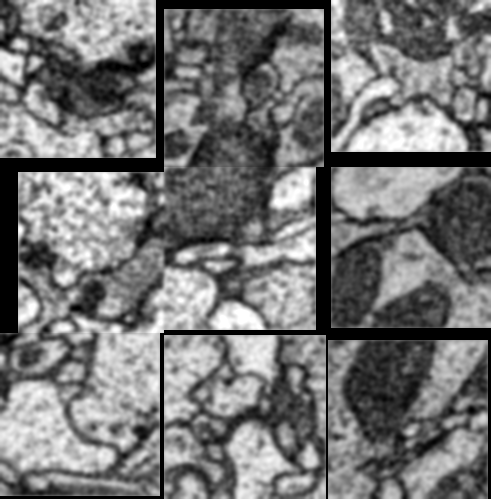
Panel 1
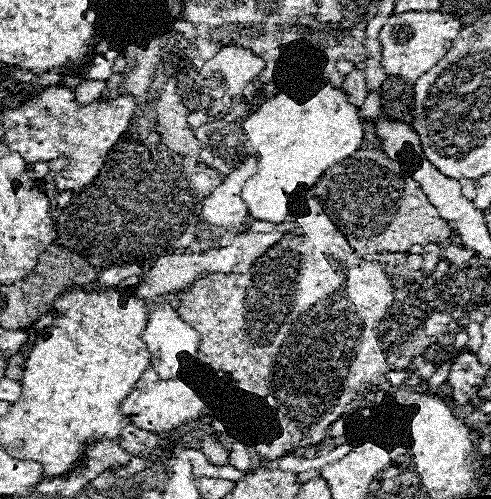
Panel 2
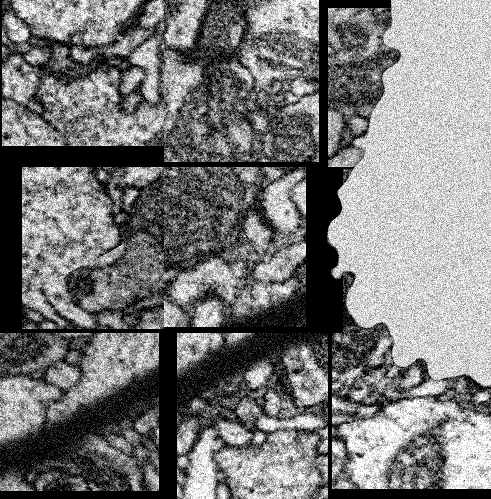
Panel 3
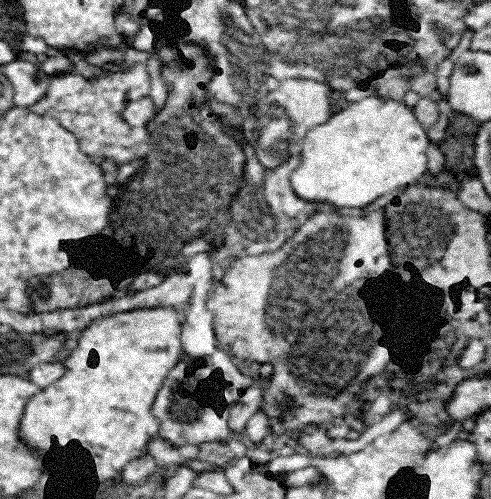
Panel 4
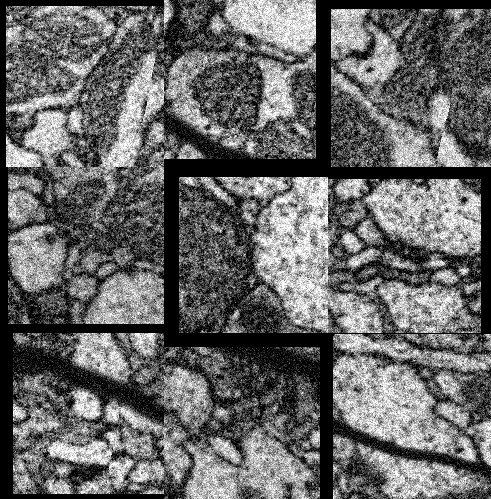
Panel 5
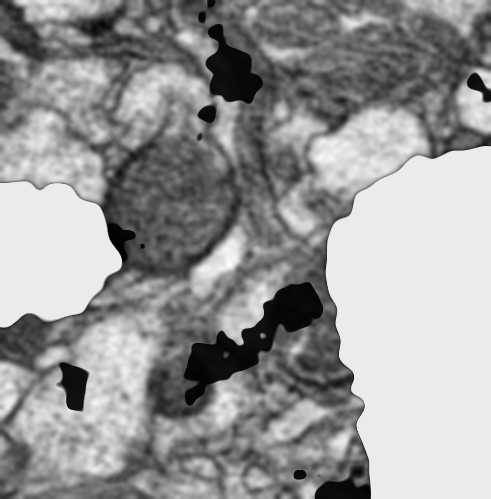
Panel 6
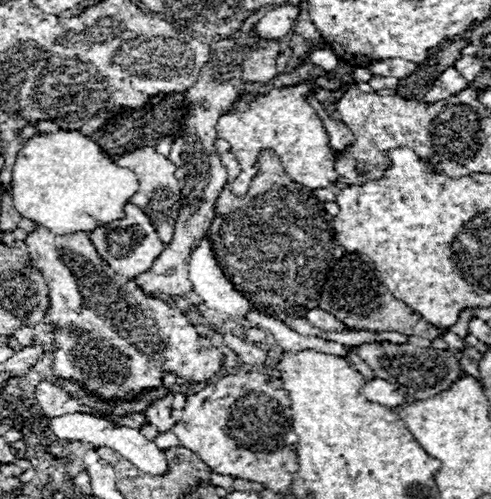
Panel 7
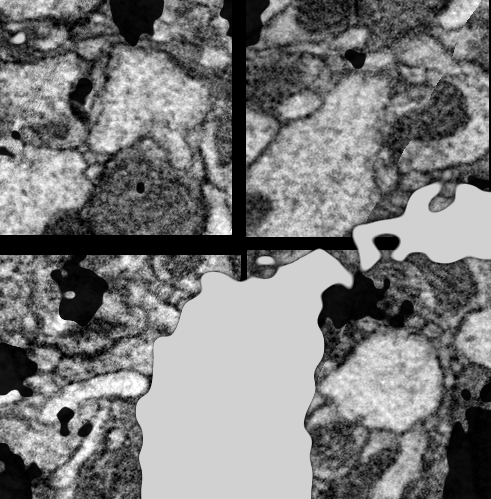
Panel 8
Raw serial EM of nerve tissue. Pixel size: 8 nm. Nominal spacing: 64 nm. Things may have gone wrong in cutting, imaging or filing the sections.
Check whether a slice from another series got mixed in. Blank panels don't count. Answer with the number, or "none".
none

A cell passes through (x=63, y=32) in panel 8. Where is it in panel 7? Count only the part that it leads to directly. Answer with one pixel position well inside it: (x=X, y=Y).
(x=376, y=84)

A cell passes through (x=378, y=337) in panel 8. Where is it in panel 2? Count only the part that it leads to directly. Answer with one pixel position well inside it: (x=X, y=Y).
(x=295, y=136)

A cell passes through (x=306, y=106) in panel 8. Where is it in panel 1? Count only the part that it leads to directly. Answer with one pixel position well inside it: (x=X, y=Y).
(x=72, y=373)

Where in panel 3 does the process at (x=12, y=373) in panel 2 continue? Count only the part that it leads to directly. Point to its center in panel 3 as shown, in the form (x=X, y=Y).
(x=77, y=347)

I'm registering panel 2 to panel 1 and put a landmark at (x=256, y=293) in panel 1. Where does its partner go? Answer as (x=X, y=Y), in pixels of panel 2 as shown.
(x=188, y=305)

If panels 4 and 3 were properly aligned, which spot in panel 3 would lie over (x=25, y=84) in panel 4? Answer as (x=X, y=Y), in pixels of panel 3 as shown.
(x=12, y=74)

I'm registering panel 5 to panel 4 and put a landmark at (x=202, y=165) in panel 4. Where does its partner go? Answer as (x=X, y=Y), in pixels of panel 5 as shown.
(x=467, y=58)

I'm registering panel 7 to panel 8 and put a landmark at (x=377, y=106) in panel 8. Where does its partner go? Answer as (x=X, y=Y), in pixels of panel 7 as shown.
(x=298, y=390)

